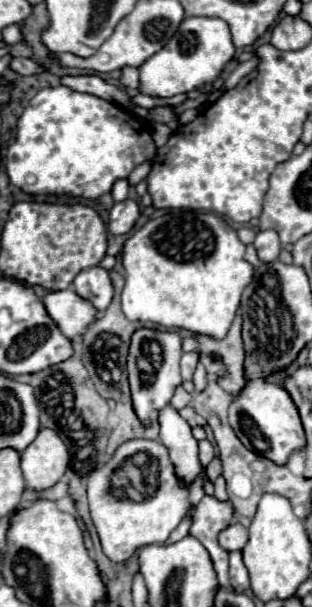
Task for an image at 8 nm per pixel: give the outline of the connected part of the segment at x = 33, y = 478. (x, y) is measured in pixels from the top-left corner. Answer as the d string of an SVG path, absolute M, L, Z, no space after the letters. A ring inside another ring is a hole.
M41 429L37 439L21 453L21 469L31 491L43 491L53 487L65 475L70 464L69 450L59 435L49 429Z

